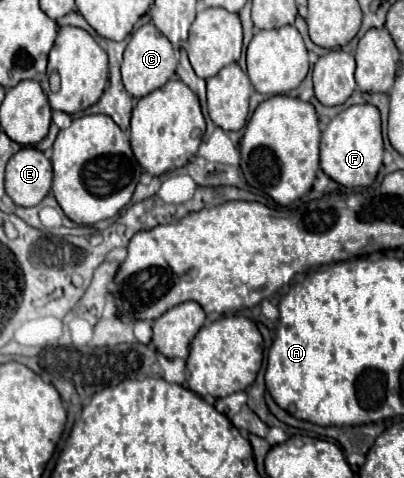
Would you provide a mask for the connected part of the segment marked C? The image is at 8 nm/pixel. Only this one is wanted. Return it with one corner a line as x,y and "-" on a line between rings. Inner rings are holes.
146,23
132,33
130,43
124,51
124,61
122,61
124,87
132,97
140,99
140,97
152,93
154,89
162,87
176,73
176,65
178,65
178,57
174,53
174,47
170,45
170,41
152,23

